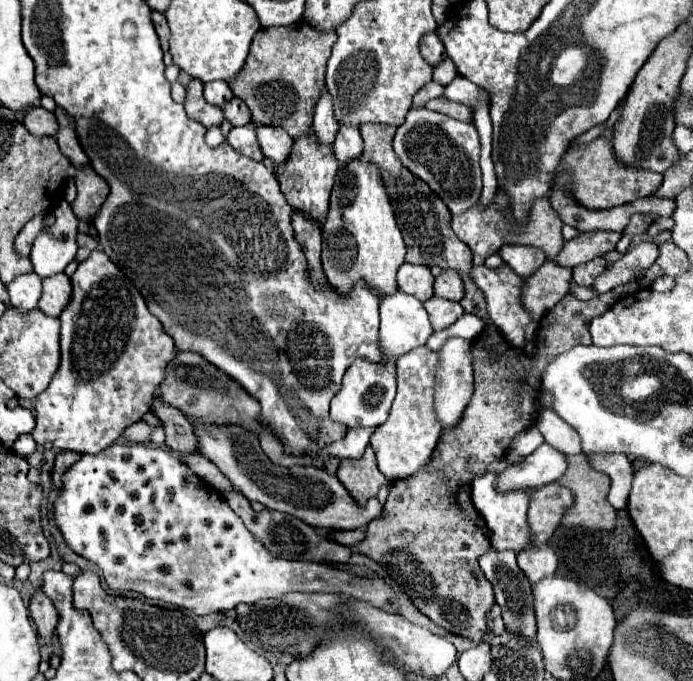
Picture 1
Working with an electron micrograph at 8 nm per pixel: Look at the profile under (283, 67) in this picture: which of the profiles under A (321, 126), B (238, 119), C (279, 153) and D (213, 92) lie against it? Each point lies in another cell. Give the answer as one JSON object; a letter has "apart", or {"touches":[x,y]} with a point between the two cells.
{"A":{"touches":[314,107]},"B":{"touches":[247,106]},"C":{"touches":[274,125]},"D":{"touches":[232,90]}}

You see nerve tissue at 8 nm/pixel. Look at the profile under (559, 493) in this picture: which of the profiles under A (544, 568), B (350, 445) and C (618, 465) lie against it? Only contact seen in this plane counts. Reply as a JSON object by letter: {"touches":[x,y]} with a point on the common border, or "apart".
{"A":{"touches":[537,546]},"B":"apart","C":"apart"}

